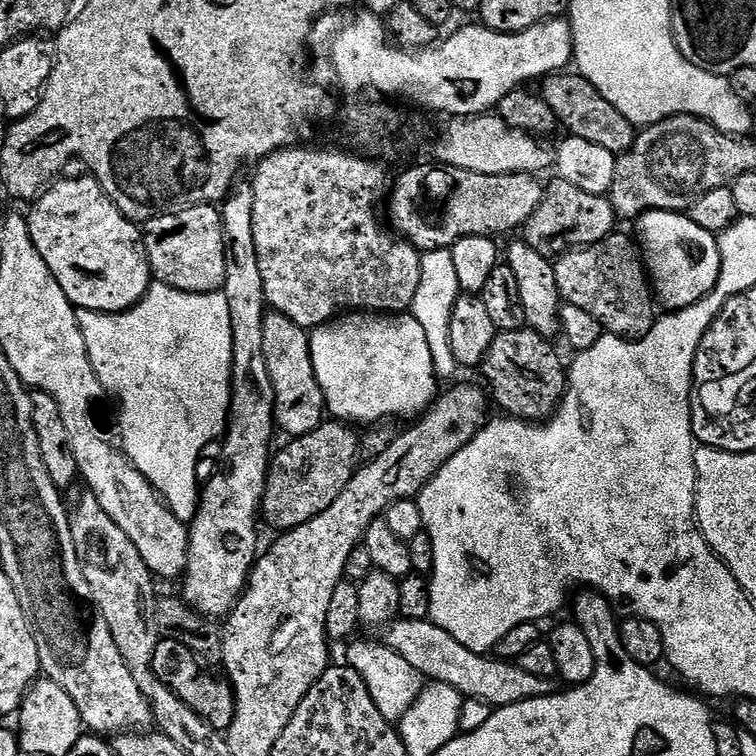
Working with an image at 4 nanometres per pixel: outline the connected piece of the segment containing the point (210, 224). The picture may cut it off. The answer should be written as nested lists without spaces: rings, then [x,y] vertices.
[[[195,204],[189,208],[177,208],[175,212],[166,212],[163,216],[155,216],[153,220],[147,221],[142,231],[148,265],[152,267],[152,275],[159,283],[170,286],[174,290],[194,294],[219,292],[223,289],[226,278],[226,250],[219,207],[210,204]]]

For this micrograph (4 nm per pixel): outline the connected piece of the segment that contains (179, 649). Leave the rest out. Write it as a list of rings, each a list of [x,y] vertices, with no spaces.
[[[180,638],[157,639],[154,646],[154,658],[152,659],[152,669],[162,683],[169,688],[175,696],[190,710],[194,710],[199,716],[215,728],[217,733],[227,733],[228,728],[232,725],[232,719],[236,713],[236,695],[232,693],[232,685],[227,679],[220,678],[215,680],[208,671],[202,667],[201,661],[197,659],[191,649],[183,644]]]

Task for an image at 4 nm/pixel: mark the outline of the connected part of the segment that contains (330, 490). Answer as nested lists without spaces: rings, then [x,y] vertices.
[[[328,418],[310,434],[289,439],[287,443],[271,457],[264,497],[260,499],[263,523],[265,520],[273,524],[276,530],[310,522],[310,518],[322,514],[346,490],[358,467],[361,433],[351,423]]]

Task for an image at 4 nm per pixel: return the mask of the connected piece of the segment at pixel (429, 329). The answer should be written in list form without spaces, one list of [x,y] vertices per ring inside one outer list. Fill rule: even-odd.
[[[439,248],[421,255],[422,278],[418,282],[418,294],[414,294],[414,302],[410,309],[411,316],[421,324],[426,333],[426,342],[430,342],[430,358],[434,362],[434,370],[441,381],[451,381],[452,375],[458,372],[454,358],[454,349],[450,347],[450,314],[457,298],[460,297],[460,283],[454,267],[454,258],[447,248]]]

